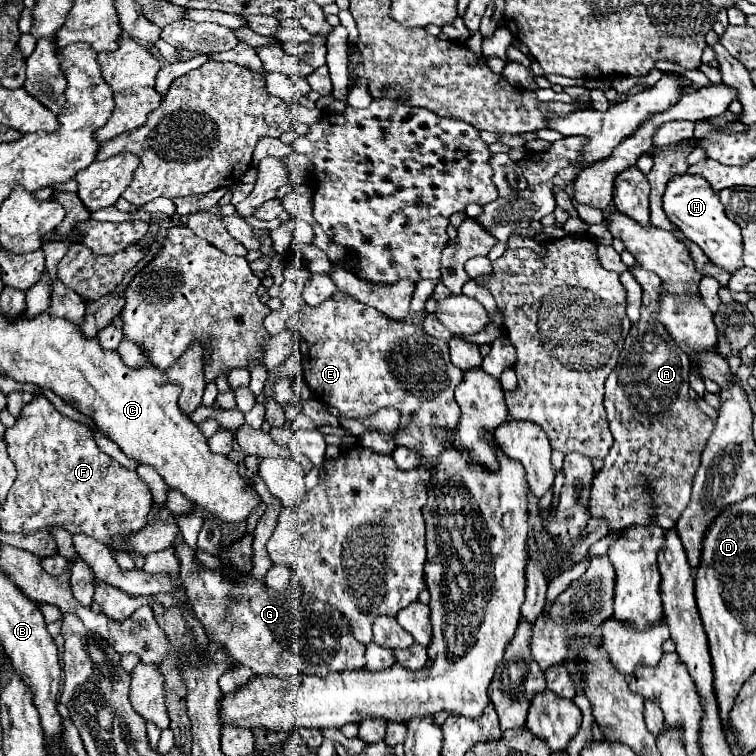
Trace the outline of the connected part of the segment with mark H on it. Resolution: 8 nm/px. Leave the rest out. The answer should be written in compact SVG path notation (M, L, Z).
M671 174L665 192L663 192L663 210L667 218L681 228L681 232L697 242L697 246L709 256L711 262L725 270L739 270L741 264L741 230L735 222L725 216L723 204L719 202L717 192L713 192L711 184L703 180L703 176L693 174Z

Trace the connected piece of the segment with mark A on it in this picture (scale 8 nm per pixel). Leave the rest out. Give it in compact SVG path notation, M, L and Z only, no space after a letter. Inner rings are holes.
M641 266L629 268L629 272L645 292L641 318L625 338L617 368L605 384L605 412L613 446L605 456L605 466L593 478L589 510L597 518L607 518L611 530L623 530L633 524L647 524L655 516L655 512L649 512L649 504L655 500L655 520L661 528L669 530L689 506L693 476L715 422L687 394L689 356L685 356L667 328L651 318L651 312L657 310L661 280ZM645 488L651 488L651 492L645 492Z

